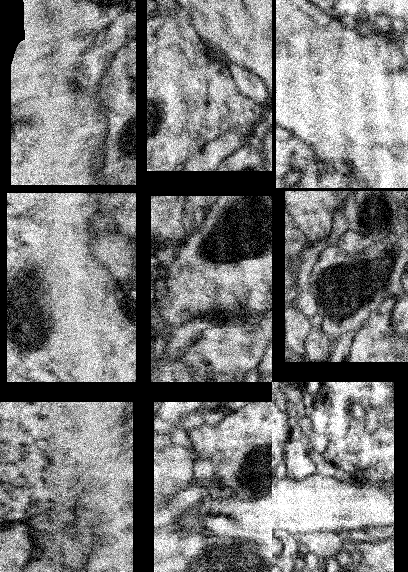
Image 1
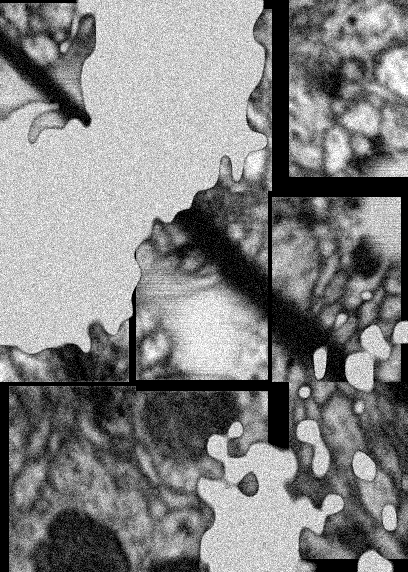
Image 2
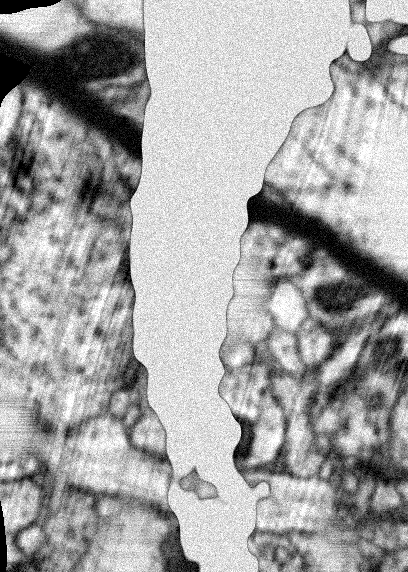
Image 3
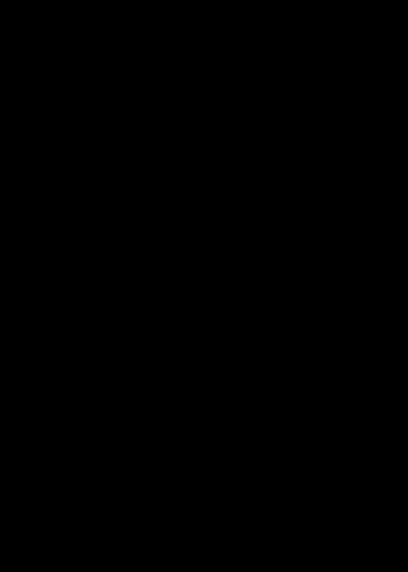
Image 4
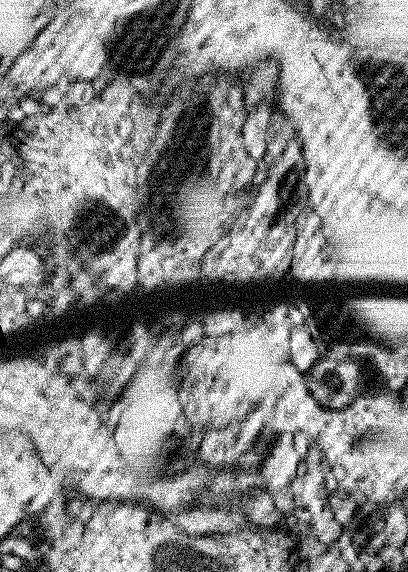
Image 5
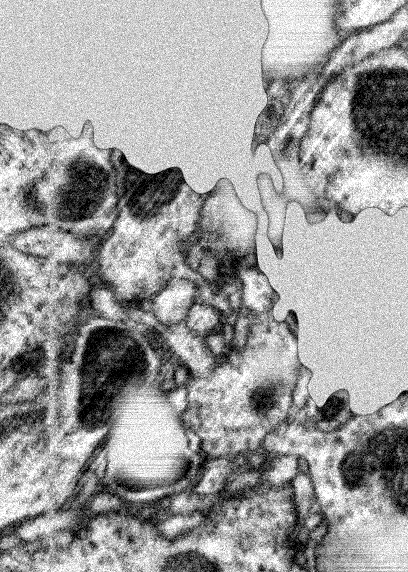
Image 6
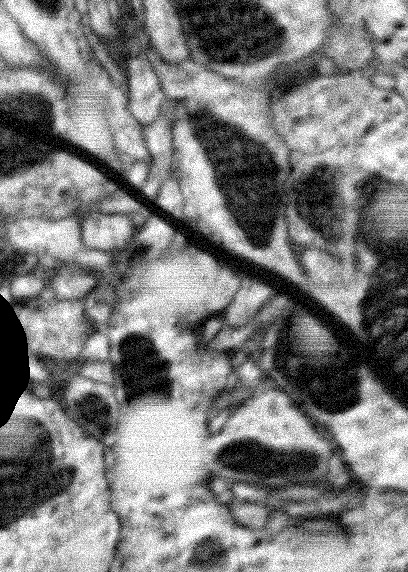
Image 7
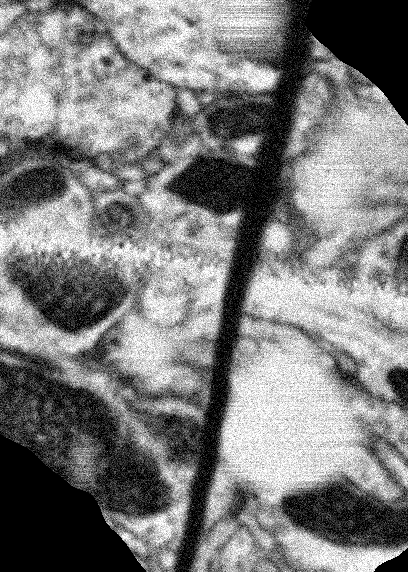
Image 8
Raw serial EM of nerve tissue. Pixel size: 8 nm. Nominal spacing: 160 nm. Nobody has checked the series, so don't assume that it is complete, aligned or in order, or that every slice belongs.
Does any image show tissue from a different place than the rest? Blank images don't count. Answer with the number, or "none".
2

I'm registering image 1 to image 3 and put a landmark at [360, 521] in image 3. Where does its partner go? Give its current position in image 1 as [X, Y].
[343, 511]

